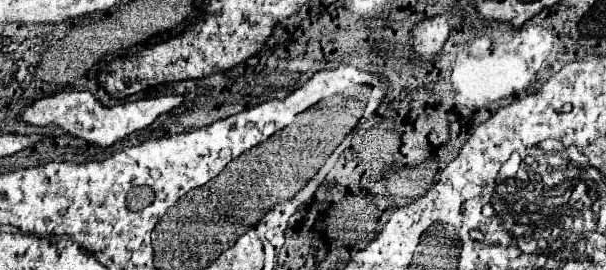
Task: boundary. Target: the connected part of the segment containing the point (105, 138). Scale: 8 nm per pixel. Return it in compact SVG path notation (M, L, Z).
M59 92L55 96L37 100L33 106L29 106L21 120L25 120L25 124L35 124L35 126L59 126L65 132L79 136L87 142L93 142L97 146L111 146L117 140L121 140L123 136L143 130L147 126L151 126L161 114L171 112L173 108L181 106L187 100L185 94L163 94L157 98L145 98L145 100L135 100L135 102L125 102L125 104L115 104L115 106L103 106L93 94L89 92Z

